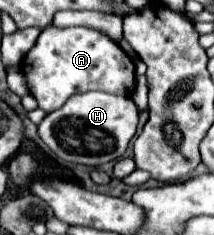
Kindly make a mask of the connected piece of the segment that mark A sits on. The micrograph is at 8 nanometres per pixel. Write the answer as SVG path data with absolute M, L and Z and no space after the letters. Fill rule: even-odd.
M47 27L25 55L21 69L27 77L29 93L45 113L59 109L75 93L97 89L131 97L135 91L135 65L131 57L115 41L105 37L105 33L89 27Z

